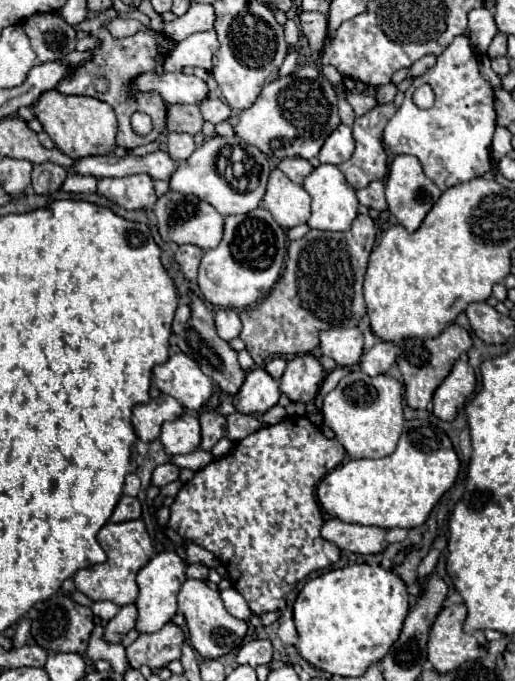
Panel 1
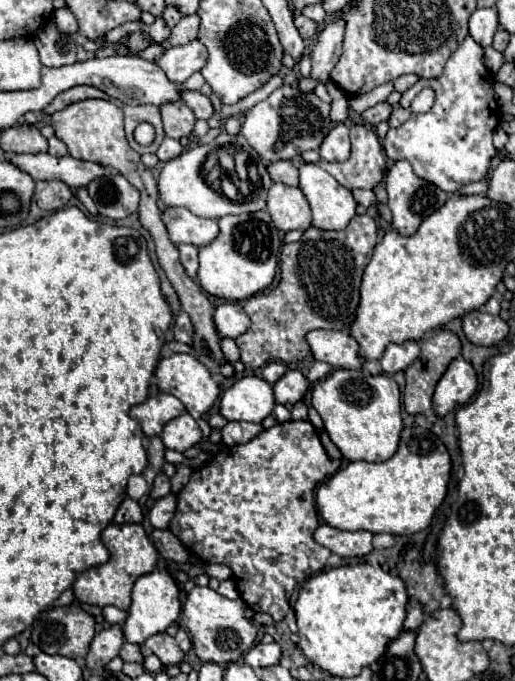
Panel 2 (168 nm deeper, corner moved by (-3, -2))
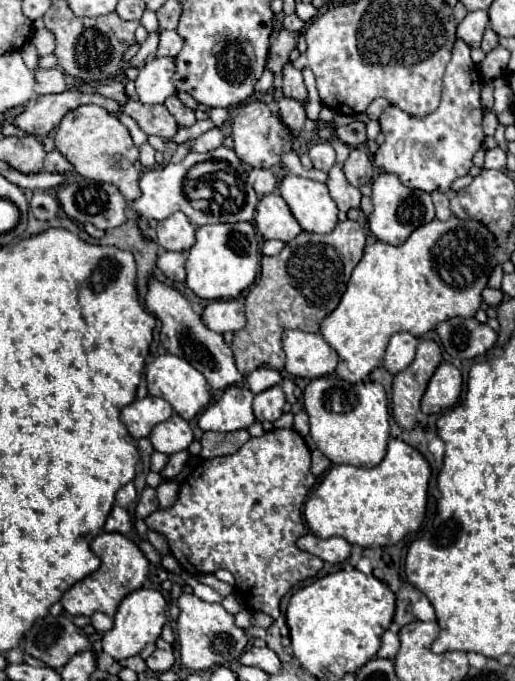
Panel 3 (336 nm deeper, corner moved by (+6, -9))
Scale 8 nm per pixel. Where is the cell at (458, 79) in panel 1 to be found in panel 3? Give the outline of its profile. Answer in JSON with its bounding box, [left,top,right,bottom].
[374,41,482,193]

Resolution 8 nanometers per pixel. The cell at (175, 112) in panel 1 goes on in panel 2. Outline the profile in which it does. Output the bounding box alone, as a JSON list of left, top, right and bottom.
[159,100,195,140]

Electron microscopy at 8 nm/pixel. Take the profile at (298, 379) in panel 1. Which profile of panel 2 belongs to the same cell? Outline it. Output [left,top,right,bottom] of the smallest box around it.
[273,370,309,404]

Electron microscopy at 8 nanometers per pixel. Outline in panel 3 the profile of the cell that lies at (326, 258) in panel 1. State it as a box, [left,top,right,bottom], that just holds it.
[230,219,366,375]

